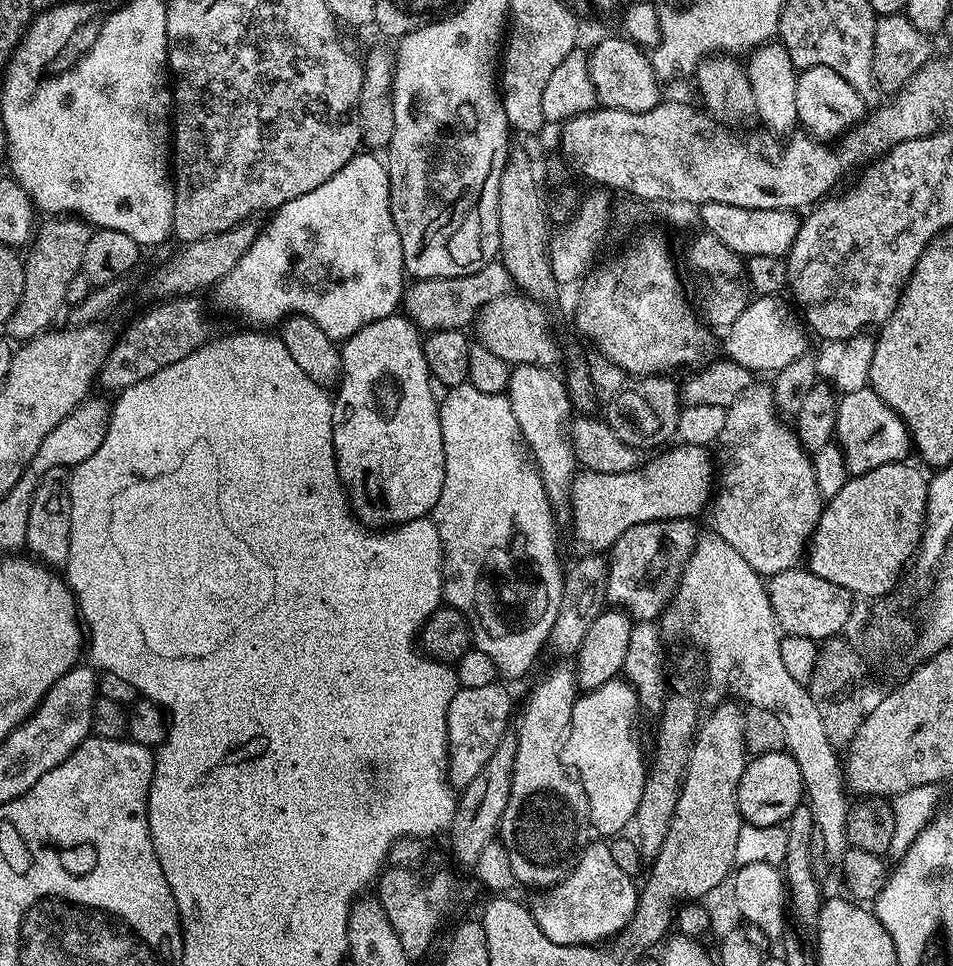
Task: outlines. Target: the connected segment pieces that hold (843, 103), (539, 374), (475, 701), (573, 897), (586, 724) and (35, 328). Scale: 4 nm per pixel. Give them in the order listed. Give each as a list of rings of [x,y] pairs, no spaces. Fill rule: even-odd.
[[[810,66],[797,75],[794,106],[799,127],[821,142],[835,141],[855,128],[866,115],[866,105],[858,90],[842,74],[834,74],[830,66]]]
[[[537,364],[515,365],[508,374],[506,395],[510,401],[510,410],[514,410],[523,443],[542,478],[548,500],[555,509],[555,519],[563,522],[570,516],[569,496],[572,480],[578,473],[578,459],[568,433],[570,421],[574,416],[574,405],[568,397],[568,388],[563,379],[554,373],[552,368],[540,368]]]
[[[497,682],[490,686],[474,686],[473,688],[457,687],[454,698],[450,698],[448,717],[446,718],[446,730],[448,731],[448,780],[452,787],[463,790],[468,783],[477,777],[494,750],[498,747],[505,733],[509,731],[508,715],[512,712],[512,696]]]
[[[589,842],[585,844],[583,852],[580,853],[578,859],[576,859],[576,864],[572,867],[572,871],[568,873],[567,876],[564,877],[563,880],[558,884],[553,884],[551,888],[547,889],[543,893],[544,896],[541,900],[531,901],[530,911],[533,918],[538,922],[538,926],[542,930],[542,934],[546,934],[546,938],[550,938],[550,942],[558,942],[559,944],[584,944],[587,946],[596,946],[601,942],[600,940],[604,940],[607,936],[612,936],[612,938],[619,937],[620,933],[624,931],[624,928],[628,925],[628,923],[632,920],[632,915],[636,912],[636,901],[638,899],[638,888],[637,885],[632,885],[634,882],[633,877],[623,872],[621,867],[614,862],[613,855],[611,854],[611,850],[609,845],[604,842],[600,842],[603,844],[595,844],[595,842]]]
[[[617,678],[597,688],[589,688],[577,695],[576,705],[568,723],[568,731],[562,741],[560,759],[565,768],[574,770],[588,799],[588,823],[593,833],[601,832],[604,838],[612,838],[623,833],[631,825],[634,814],[638,810],[638,802],[642,802],[644,777],[646,775],[646,756],[640,753],[636,742],[636,715],[642,712],[642,705],[635,688],[627,679]]]
[[[60,214],[45,220],[48,221],[45,224],[43,221],[35,229],[30,247],[27,249],[28,256],[26,252],[23,257],[22,298],[6,325],[7,335],[16,342],[31,340],[39,332],[45,331],[53,323],[51,320],[55,318],[56,311],[62,306],[65,307],[66,286],[70,286],[70,278],[74,278],[74,274],[81,271],[82,254],[94,231],[93,225],[88,221],[72,214]]]

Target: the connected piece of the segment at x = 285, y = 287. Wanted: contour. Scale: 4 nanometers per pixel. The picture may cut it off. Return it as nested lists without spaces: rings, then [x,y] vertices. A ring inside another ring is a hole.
[[[358,154],[354,158],[350,158],[350,162],[346,162],[346,166],[342,166],[342,170],[338,170],[330,179],[322,182],[322,186],[310,190],[310,194],[302,194],[298,198],[286,202],[281,208],[275,209],[267,217],[267,220],[269,219],[268,225],[265,228],[261,227],[257,231],[256,240],[250,246],[250,250],[246,250],[246,254],[242,254],[242,258],[238,258],[237,265],[215,285],[214,293],[216,292],[217,302],[226,311],[237,312],[248,323],[245,324],[248,326],[272,326],[268,324],[274,324],[276,326],[293,313],[304,315],[306,318],[310,318],[316,322],[326,332],[329,338],[335,342],[349,340],[358,330],[370,326],[370,322],[378,322],[387,316],[397,315],[404,298],[404,289],[406,287],[406,273],[404,271],[404,259],[402,258],[402,242],[398,238],[398,230],[394,226],[394,218],[390,210],[388,170],[385,161],[381,157],[379,160],[376,156],[379,155]]]

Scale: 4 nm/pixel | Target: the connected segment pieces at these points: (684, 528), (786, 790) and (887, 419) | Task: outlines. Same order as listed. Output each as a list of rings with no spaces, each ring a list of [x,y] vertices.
[[[695,519],[650,521],[622,533],[606,556],[607,603],[627,612],[633,621],[655,621],[675,596],[684,568],[696,549],[696,524]]]
[[[787,750],[762,754],[761,756],[752,756],[747,766],[742,770],[742,778],[738,782],[738,790],[736,791],[736,801],[738,802],[741,821],[743,821],[745,825],[752,825],[754,827],[774,827],[776,825],[783,825],[792,817],[794,810],[801,807],[804,799],[804,779],[802,778],[802,770],[798,766],[796,757]]]
[[[870,386],[845,392],[839,397],[836,406],[835,443],[840,443],[840,452],[844,455],[844,464],[848,467],[849,477],[859,478],[878,466],[903,461],[910,452],[908,428],[902,418]]]

